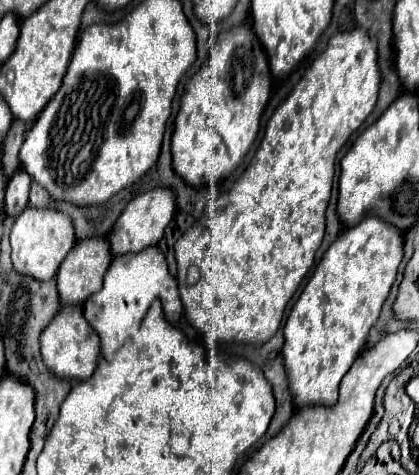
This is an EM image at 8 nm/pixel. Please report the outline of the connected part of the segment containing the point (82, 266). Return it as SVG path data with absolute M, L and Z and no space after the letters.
M89 238L89 240L77 240L73 246L73 252L63 260L59 272L57 272L57 290L61 304L83 304L93 292L97 292L103 284L103 276L111 264L111 248L105 238Z

